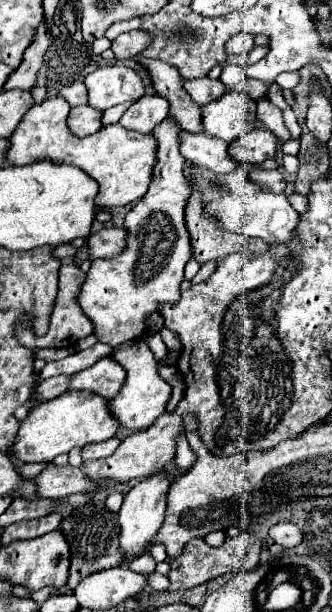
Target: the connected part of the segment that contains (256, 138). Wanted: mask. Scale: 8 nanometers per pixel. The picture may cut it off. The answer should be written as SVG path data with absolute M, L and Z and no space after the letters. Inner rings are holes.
M253 129L229 145L229 155L235 157L237 163L249 167L273 159L275 149L277 149L277 137L271 131Z

